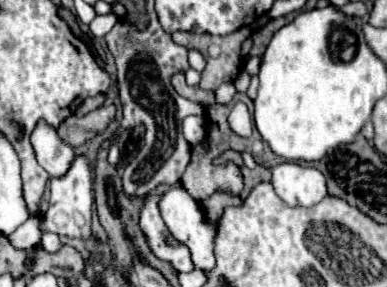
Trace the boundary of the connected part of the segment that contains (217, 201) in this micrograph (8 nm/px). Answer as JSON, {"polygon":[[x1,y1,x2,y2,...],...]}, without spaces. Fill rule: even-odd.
{"polygon":[[214,193,212,197,208,197,204,203,202,203,202,207,204,207,204,213,212,213,214,215,214,225,216,225,216,221,220,219,220,213,222,213,222,209,224,207,228,207,228,205,236,205,238,201,236,201,236,197,228,197,228,195,222,195,222,193]]}

